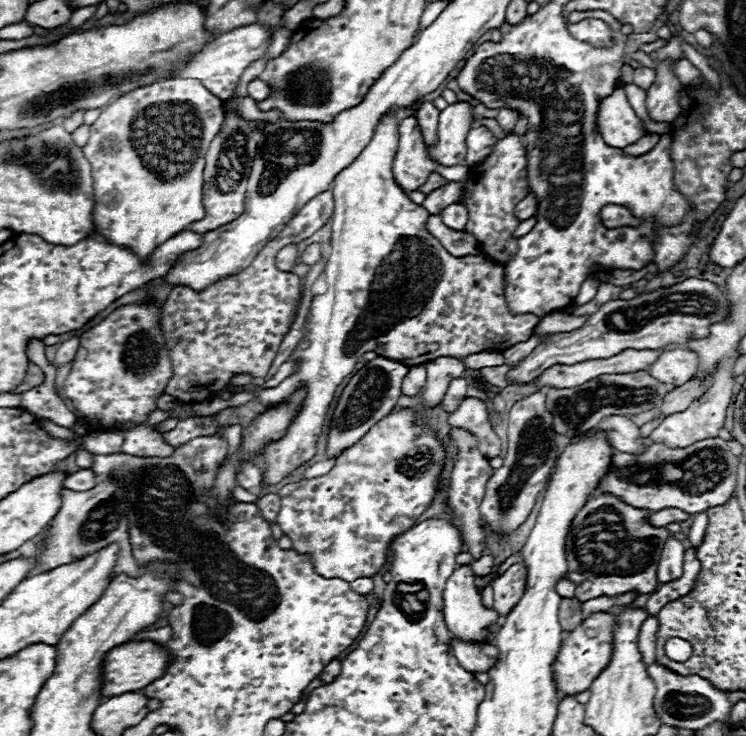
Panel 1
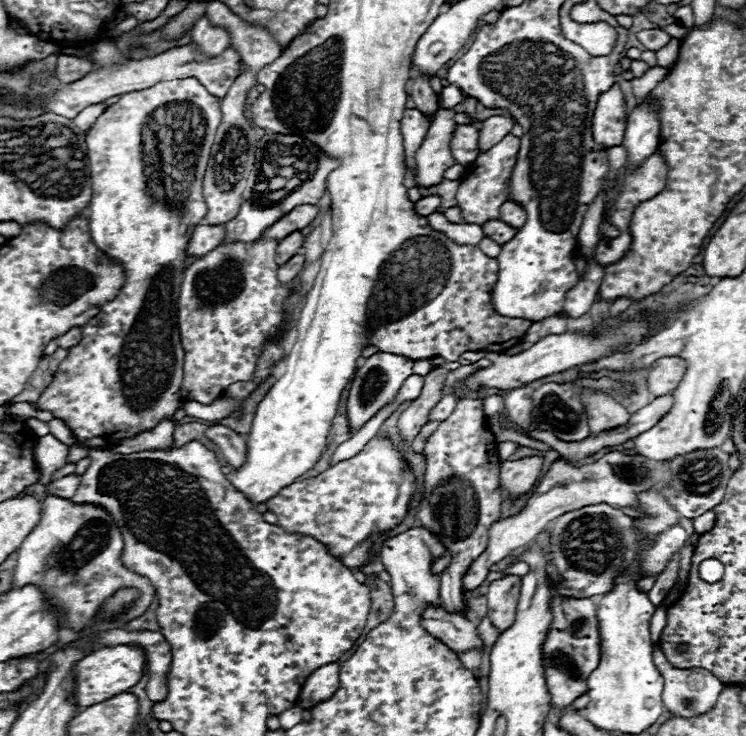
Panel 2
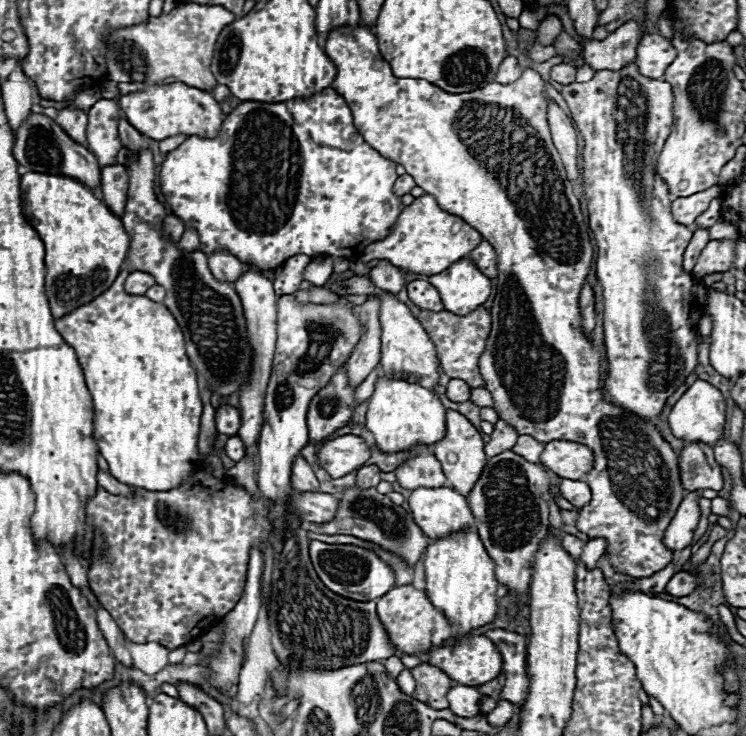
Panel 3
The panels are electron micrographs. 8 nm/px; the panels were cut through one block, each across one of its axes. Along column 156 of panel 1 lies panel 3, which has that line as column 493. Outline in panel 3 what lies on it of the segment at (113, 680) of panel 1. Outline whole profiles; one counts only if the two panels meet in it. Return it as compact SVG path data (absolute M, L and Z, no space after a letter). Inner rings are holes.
M462 636L458 640L450 640L442 646L430 648L428 654L428 664L440 668L444 674L448 674L452 680L456 680L458 684L466 684L466 686L478 686L478 684L486 684L490 680L494 680L500 672L502 672L502 658L498 648L494 648L492 640L488 640L486 636Z

